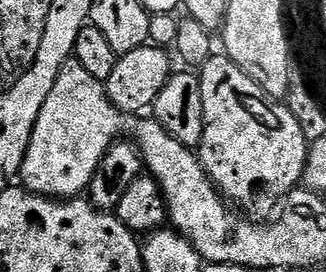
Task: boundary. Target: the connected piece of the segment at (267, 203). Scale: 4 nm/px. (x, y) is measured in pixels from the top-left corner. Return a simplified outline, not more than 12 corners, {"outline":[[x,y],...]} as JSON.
{"outline":[[226,56],[198,77],[198,157],[264,217],[301,185],[310,143]]}

